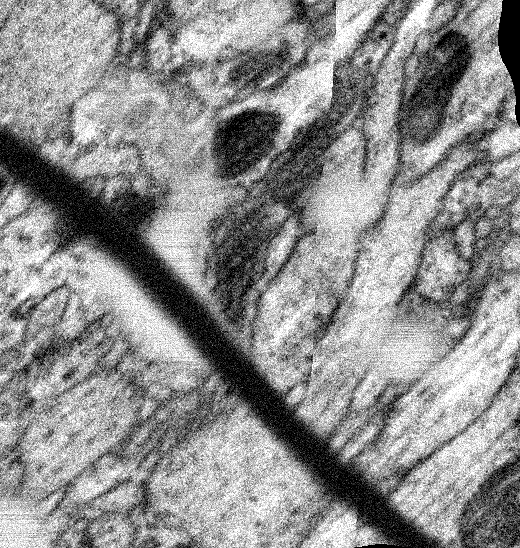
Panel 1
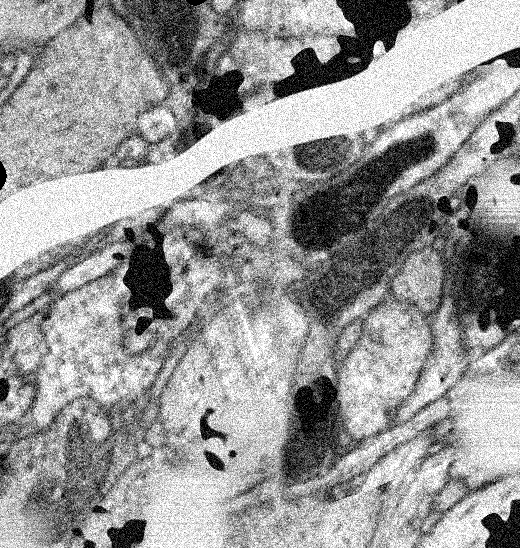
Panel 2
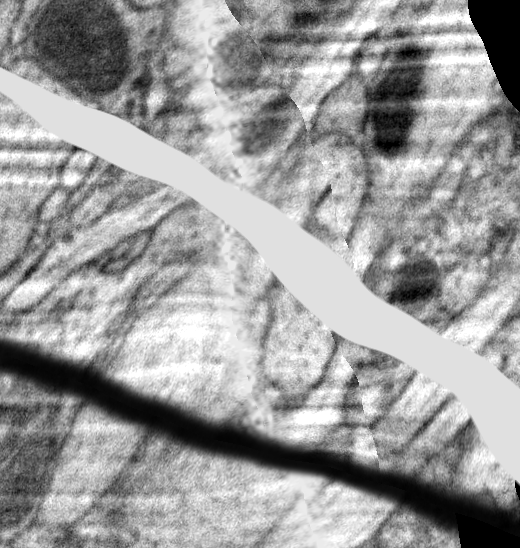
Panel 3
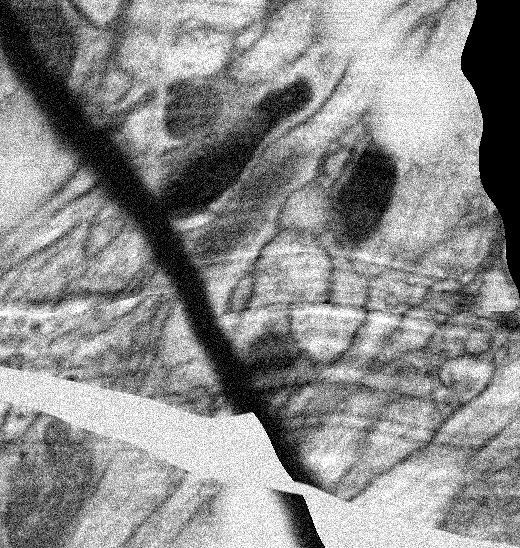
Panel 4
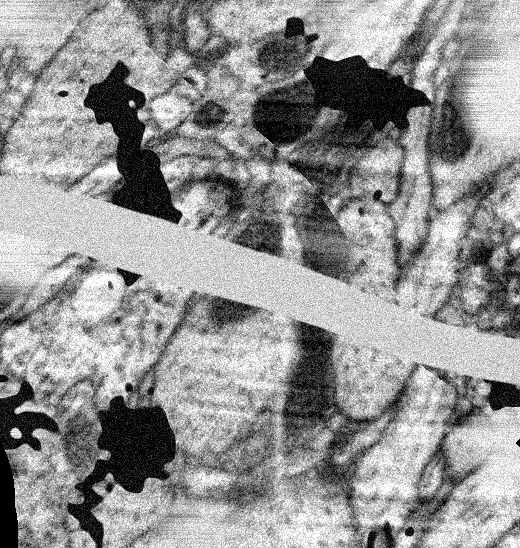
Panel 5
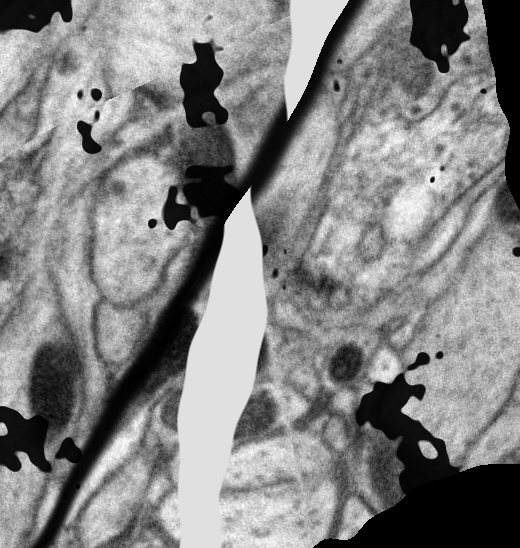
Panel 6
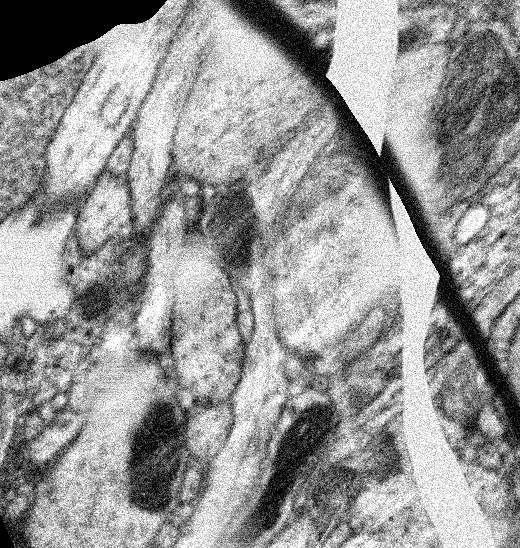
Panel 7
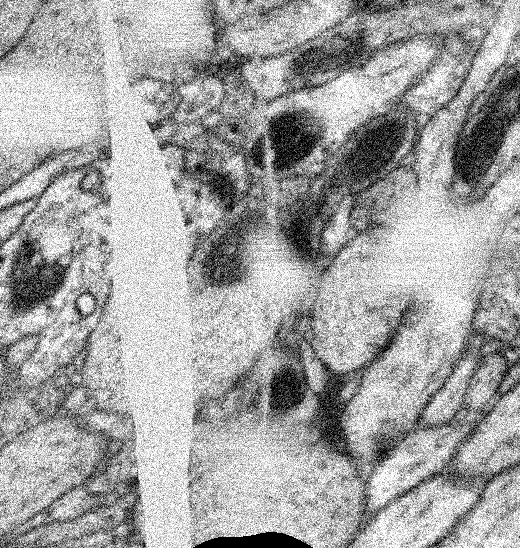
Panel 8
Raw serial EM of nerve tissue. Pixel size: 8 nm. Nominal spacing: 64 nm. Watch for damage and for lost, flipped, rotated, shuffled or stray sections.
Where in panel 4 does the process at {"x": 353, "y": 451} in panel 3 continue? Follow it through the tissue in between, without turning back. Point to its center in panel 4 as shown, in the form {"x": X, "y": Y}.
{"x": 403, "y": 430}

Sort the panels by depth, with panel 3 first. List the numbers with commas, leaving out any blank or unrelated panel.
3, 7, 4, 2, 6, 5, 1, 8

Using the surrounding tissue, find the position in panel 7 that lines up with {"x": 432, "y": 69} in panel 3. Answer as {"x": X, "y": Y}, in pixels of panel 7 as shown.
{"x": 124, "y": 485}

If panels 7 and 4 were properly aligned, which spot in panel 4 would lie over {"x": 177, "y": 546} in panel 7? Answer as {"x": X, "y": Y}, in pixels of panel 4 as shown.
{"x": 369, "y": 105}

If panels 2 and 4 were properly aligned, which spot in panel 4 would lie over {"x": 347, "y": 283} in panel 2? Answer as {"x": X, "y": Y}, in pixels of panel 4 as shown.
{"x": 231, "y": 237}

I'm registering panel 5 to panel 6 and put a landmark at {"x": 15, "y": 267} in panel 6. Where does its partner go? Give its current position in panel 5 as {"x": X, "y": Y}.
{"x": 464, "y": 248}

